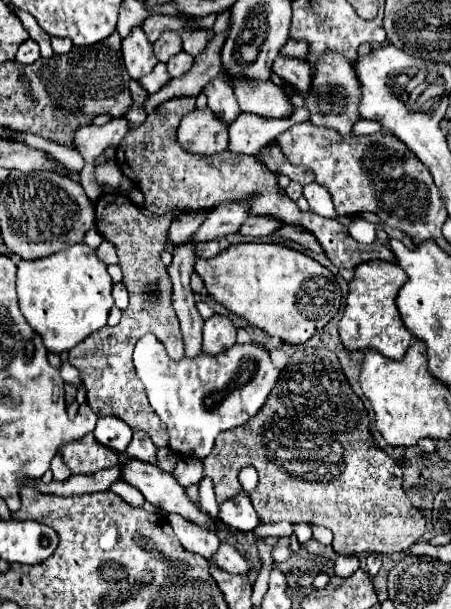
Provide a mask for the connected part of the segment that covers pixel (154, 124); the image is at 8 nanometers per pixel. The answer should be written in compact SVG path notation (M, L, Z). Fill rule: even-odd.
M178 97L172 101L166 101L160 105L148 119L132 129L132 133L124 139L124 143L116 151L116 163L120 171L144 193L146 209L154 215L162 215L168 209L178 211L198 211L198 209L212 209L220 201L238 201L246 197L254 197L252 203L252 215L274 215L282 223L294 223L310 233L316 235L320 245L324 247L328 259L336 267L354 269L360 263L382 259L382 261L396 261L392 249L388 245L382 245L378 241L364 245L350 237L348 231L344 231L344 225L340 225L336 219L320 217L312 211L300 211L292 199L286 195L280 195L276 189L276 177L270 173L256 157L250 155L234 155L228 149L216 153L216 155L192 155L182 149L178 143L176 131L182 121L182 117L196 109L194 97Z

